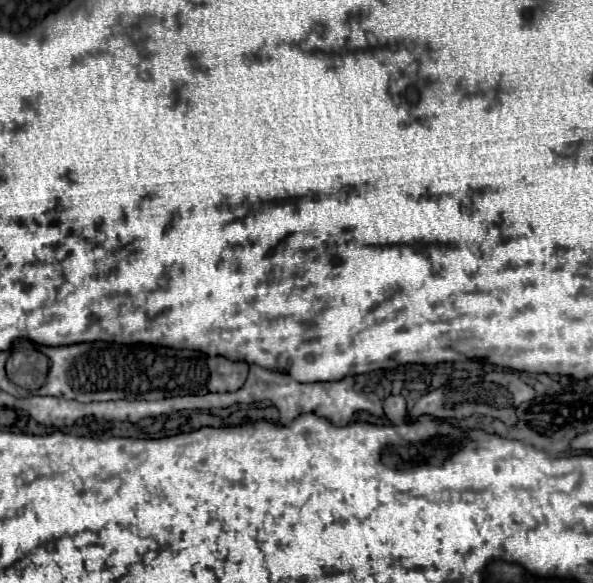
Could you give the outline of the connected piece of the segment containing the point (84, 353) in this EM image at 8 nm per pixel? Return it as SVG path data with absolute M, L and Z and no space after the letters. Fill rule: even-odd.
M107 341L75 343L65 347L43 347L51 357L51 371L39 395L65 397L75 401L157 401L175 395L205 395L217 391L237 391L245 379L249 365L231 361L221 355L211 357L201 351L171 349L161 345L119 345ZM229 385L229 387L227 387Z

